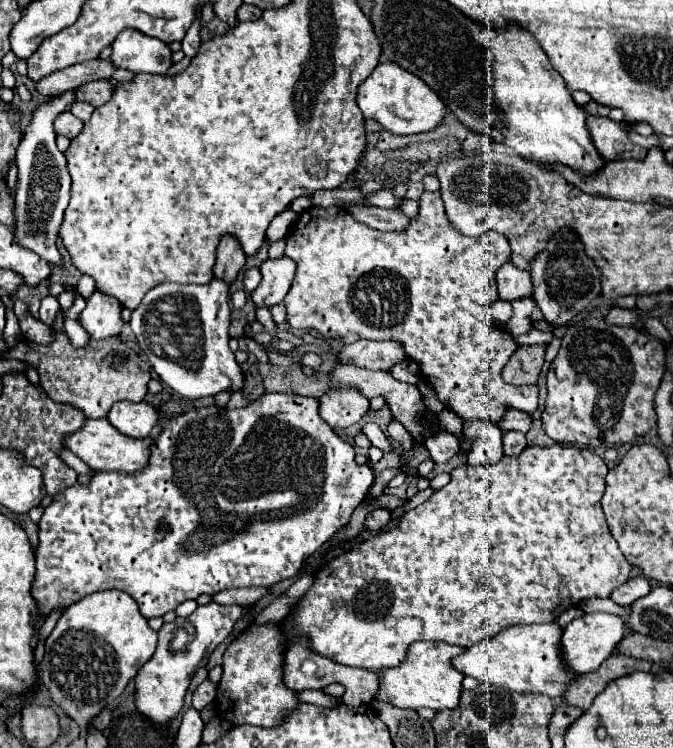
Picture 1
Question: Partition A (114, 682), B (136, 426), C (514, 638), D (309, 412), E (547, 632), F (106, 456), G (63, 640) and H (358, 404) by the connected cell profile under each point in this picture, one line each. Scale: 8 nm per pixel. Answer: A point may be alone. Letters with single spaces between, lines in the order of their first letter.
A G
B
C E
D
F
H

